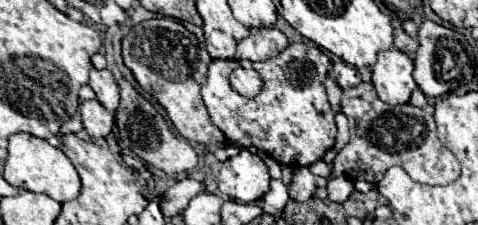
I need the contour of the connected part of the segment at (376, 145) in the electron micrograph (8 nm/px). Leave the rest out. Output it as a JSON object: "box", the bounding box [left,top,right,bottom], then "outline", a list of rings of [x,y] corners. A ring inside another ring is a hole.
{"box":[290,82,460,202],"outline":[[[362,82],[356,88],[342,92],[342,112],[348,118],[350,126],[350,142],[338,152],[332,162],[330,176],[314,176],[308,168],[294,170],[294,178],[290,184],[290,198],[298,202],[306,202],[314,196],[316,188],[324,188],[328,180],[344,174],[350,180],[366,180],[376,184],[382,180],[384,172],[390,166],[402,166],[412,180],[422,184],[450,184],[460,176],[460,164],[456,156],[438,140],[434,116],[412,104],[388,106],[378,98],[374,86],[370,82]],[[408,128],[408,144],[400,140]]]}

